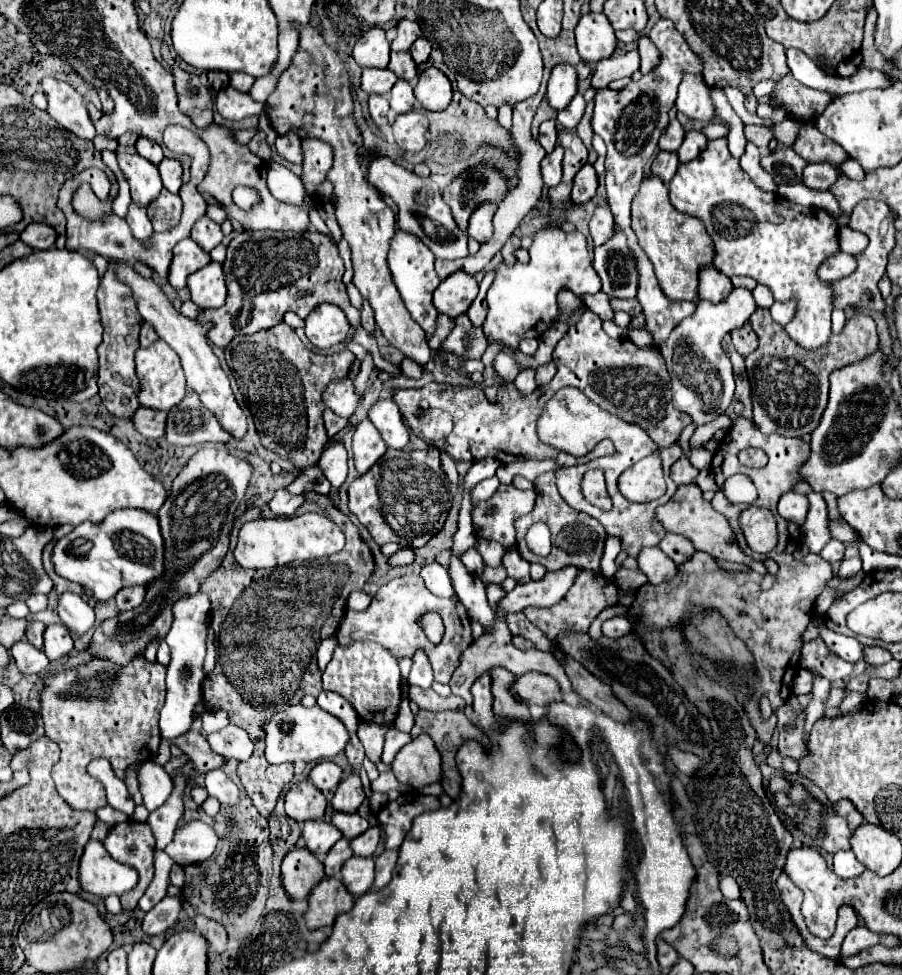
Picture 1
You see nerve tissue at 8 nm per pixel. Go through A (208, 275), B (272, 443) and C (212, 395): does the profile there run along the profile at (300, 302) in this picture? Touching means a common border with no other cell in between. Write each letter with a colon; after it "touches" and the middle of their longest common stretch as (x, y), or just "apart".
A: touches (226, 291)
B: touches (252, 333)
C: touches (207, 331)

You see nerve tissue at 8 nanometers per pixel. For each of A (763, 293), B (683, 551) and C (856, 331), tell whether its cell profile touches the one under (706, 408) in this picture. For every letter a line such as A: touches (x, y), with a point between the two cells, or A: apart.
A: touches (754, 299)
B: apart
C: touches (751, 314)

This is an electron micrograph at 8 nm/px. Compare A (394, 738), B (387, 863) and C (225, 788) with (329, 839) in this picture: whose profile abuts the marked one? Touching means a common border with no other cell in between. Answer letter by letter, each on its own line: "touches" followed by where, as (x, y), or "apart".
A: apart
B: apart
C: apart

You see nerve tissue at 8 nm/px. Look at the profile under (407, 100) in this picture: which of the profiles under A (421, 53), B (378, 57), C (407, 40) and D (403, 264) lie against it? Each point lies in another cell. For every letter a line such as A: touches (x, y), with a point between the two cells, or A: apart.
A: apart
B: apart
C: apart
D: apart

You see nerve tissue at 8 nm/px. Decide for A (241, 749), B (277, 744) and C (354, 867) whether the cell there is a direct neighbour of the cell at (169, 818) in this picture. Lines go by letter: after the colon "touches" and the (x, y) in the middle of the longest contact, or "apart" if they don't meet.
A: apart
B: apart
C: apart

